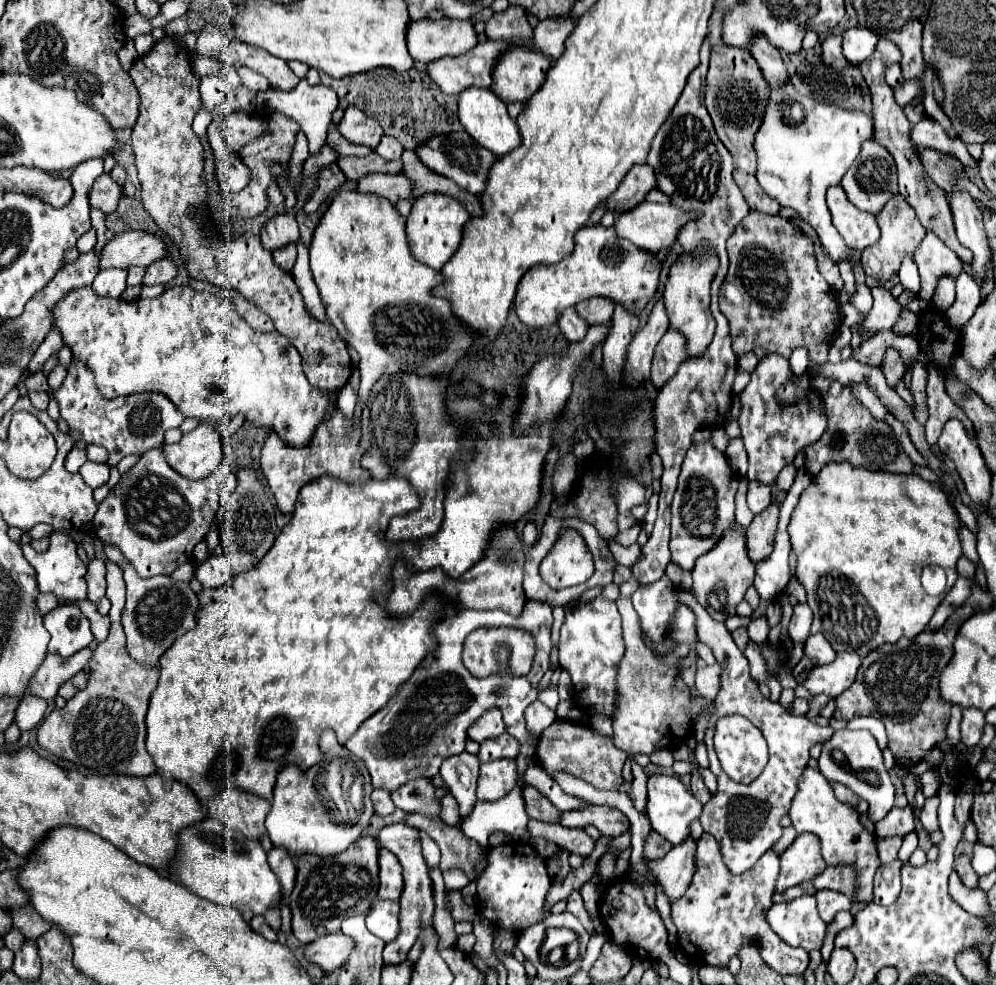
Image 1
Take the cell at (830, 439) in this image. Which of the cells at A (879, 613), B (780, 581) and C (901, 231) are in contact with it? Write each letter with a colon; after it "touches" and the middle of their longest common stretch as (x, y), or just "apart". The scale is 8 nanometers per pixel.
A: touches (863, 468)
B: touches (807, 471)
C: apart

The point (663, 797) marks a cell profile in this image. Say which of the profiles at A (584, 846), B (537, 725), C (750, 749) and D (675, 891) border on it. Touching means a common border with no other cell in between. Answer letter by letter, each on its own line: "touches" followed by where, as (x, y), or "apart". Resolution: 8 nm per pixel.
A: apart
B: apart
C: apart
D: touches (681, 841)

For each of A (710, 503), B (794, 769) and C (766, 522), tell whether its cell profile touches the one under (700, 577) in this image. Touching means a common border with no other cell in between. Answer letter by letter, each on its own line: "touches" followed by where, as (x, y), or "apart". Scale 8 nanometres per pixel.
A: touches (713, 548)
B: touches (707, 611)
C: touches (746, 551)

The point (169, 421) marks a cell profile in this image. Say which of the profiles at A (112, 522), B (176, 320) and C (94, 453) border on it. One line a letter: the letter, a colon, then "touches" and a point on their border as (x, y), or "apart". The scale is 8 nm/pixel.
A: touches (150, 448)
B: touches (129, 395)
C: touches (103, 448)

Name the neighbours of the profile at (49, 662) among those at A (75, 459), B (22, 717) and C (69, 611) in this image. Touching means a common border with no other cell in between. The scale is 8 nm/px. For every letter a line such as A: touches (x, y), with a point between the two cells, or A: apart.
A: apart
B: touches (37, 696)
C: touches (68, 656)

